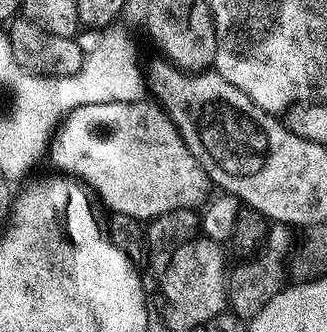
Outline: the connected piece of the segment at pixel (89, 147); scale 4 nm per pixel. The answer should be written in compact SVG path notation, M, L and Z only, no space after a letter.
M151 99L77 107L64 118L56 132L49 146L49 161L50 157L52 163L61 168L58 170L90 187L97 197L99 192L98 200L103 200L112 214L129 215L140 223L150 222L152 217L160 217L174 209L195 209L209 197L207 172L200 167L195 154L189 151L166 111Z

